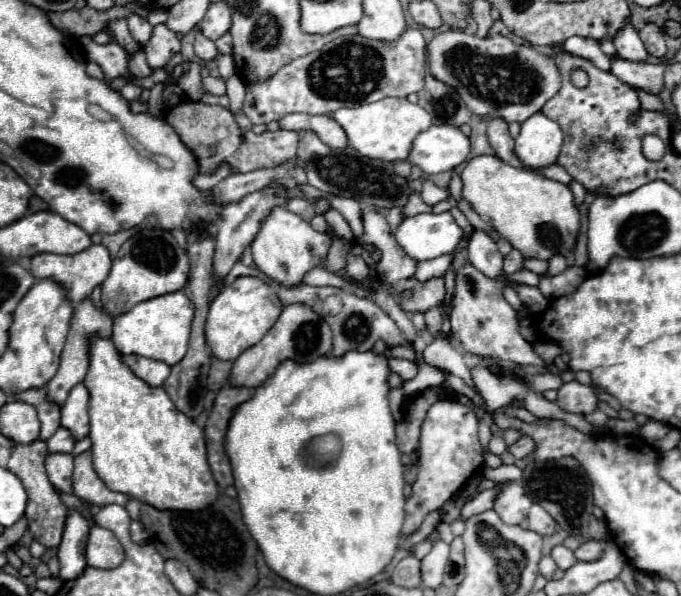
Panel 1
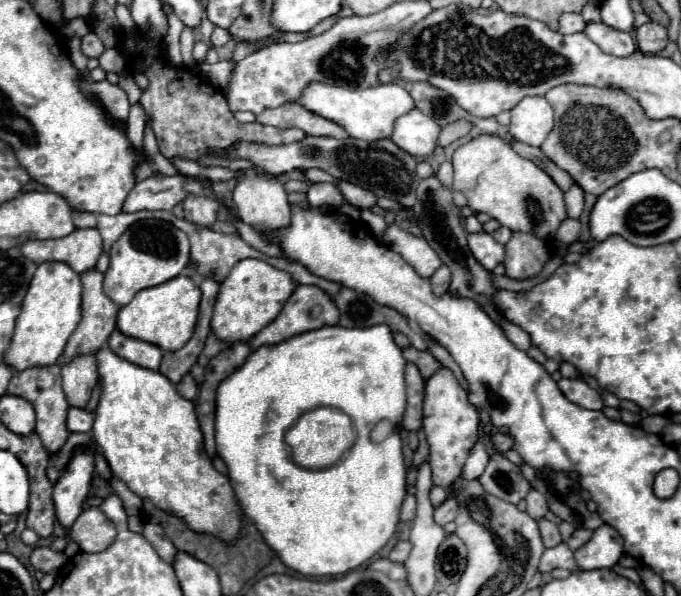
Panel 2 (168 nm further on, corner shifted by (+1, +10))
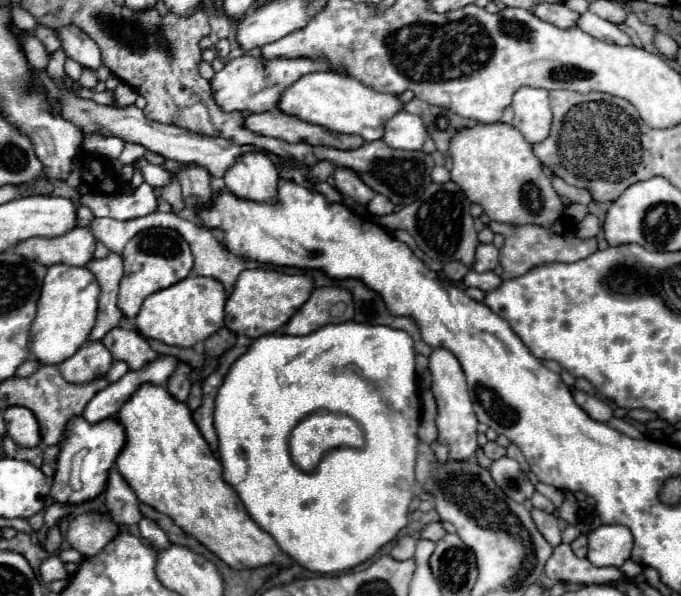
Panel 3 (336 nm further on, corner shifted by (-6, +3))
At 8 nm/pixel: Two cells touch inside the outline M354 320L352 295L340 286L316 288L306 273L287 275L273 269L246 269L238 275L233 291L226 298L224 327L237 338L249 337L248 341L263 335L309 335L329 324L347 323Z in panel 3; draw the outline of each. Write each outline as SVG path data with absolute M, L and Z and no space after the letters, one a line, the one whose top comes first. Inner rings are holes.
M246 269L238 275L231 295L226 298L224 327L237 338L241 338L241 335L249 337L249 342L263 335L281 333L284 325L307 301L314 288L314 281L306 273L287 275L273 269Z
M340 286L314 288L307 301L295 311L284 325L284 335L309 335L329 324L347 323L354 320L352 295Z

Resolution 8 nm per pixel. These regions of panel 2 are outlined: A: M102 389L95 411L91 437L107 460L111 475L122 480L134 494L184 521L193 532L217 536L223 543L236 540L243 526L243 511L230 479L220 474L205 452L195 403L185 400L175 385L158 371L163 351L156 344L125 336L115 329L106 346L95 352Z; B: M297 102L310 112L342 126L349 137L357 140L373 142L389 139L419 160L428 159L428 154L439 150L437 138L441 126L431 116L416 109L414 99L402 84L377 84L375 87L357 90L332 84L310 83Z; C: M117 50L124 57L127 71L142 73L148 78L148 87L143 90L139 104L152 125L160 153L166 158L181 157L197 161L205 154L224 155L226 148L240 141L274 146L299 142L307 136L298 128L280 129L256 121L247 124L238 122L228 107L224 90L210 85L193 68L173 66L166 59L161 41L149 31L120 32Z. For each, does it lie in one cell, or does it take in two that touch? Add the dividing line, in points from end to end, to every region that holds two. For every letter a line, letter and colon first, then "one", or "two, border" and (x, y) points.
A: two, border (106, 346), (129, 362), (157, 371)
B: two, border (414, 106), (394, 122), (389, 139)
C: one

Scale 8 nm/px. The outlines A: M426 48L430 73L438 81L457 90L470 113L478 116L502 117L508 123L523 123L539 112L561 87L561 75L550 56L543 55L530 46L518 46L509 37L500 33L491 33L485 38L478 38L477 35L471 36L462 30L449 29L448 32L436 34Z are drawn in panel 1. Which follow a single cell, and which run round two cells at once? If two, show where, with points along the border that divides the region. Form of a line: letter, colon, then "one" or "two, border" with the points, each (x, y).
A: one

